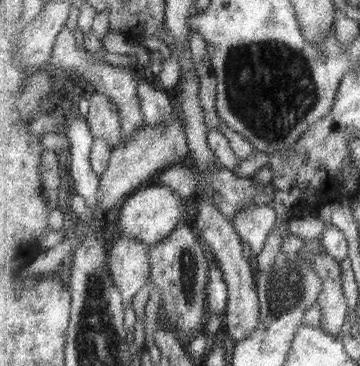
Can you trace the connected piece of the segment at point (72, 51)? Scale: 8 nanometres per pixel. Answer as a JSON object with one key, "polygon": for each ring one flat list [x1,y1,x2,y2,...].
{"polygon":[[67,26,61,30,54,46,54,54,48,62,51,63,51,68,53,69,71,70,75,74,81,74,82,78,87,81,87,84,90,84,89,90,99,91,115,102,119,112,121,112,125,139,135,136,146,124,143,111,141,111,141,97,139,97,139,91,137,91,139,81,135,79,133,69,113,66,109,62,102,62,90,57,89,51,85,52,84,48,77,44,72,30,67,28]]}

